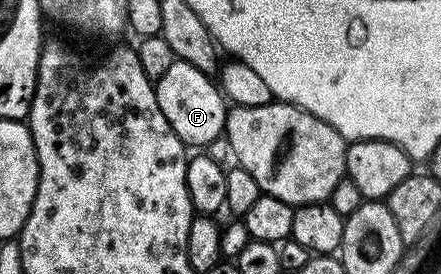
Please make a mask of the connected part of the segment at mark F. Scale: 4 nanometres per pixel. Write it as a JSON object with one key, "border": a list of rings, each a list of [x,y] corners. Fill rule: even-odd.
{"border":[[[176,61],[155,83],[157,104],[169,120],[169,128],[183,143],[191,148],[207,148],[210,142],[220,141],[227,124],[228,103],[218,85],[213,83],[212,75],[193,68],[193,64]]]}

